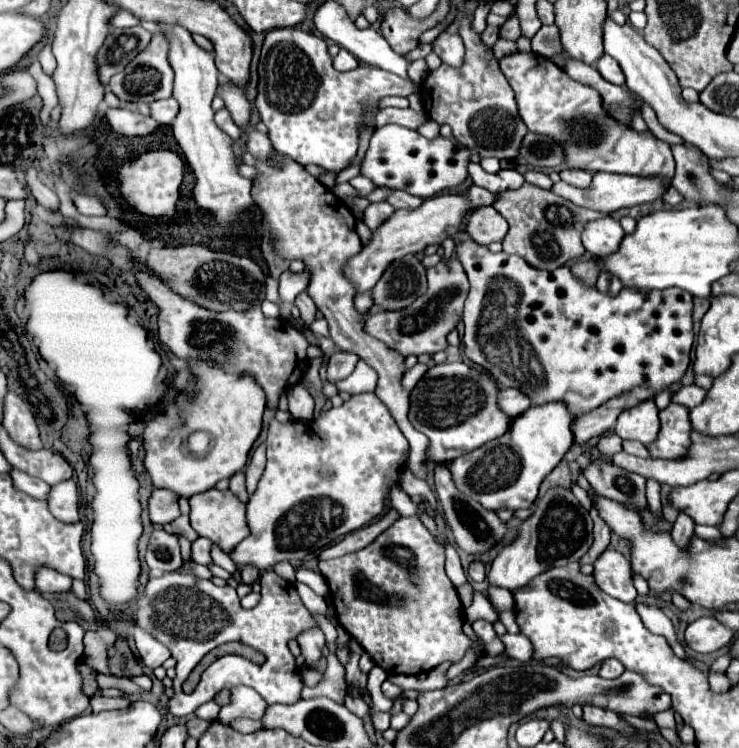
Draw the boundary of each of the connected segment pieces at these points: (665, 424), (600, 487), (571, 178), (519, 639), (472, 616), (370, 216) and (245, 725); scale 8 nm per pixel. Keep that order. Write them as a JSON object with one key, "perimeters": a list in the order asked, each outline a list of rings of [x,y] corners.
{"perimeters":[[[[670,404],[660,412],[660,432],[658,438],[648,444],[652,458],[682,458],[690,446],[690,418],[688,408],[680,404]]],[[[600,458],[584,470],[590,486],[604,498],[620,504],[630,504],[634,508],[646,508],[646,478],[632,474],[628,470],[618,470],[612,460]]],[[[564,168],[564,170],[560,172],[560,178],[562,178],[566,184],[570,184],[570,186],[576,186],[576,188],[588,188],[590,182],[592,182],[592,172]]],[[[506,634],[506,636],[502,636],[500,638],[502,642],[504,642],[504,646],[506,646],[506,654],[510,656],[510,658],[516,658],[516,660],[520,660],[520,662],[528,662],[528,660],[532,660],[532,644],[530,644],[530,640],[526,638],[526,636],[522,636],[522,634]]],[[[474,592],[474,602],[470,608],[466,608],[466,620],[474,622],[476,618],[488,620],[488,622],[498,622],[498,612],[492,608],[492,604],[488,602],[486,596],[482,596],[480,592]]],[[[386,200],[382,202],[376,202],[376,204],[370,204],[366,210],[364,210],[364,222],[370,230],[378,228],[378,224],[382,224],[390,214],[394,212],[394,206],[390,206]]],[[[236,718],[232,722],[232,728],[240,730],[240,732],[252,732],[252,730],[258,730],[262,728],[262,724],[258,720],[250,720],[250,718]]]]}

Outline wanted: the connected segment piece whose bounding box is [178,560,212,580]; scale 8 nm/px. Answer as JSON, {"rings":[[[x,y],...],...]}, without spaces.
{"rings":[[[184,562],[180,568],[178,568],[178,572],[182,570],[182,572],[186,572],[190,568],[190,572],[196,576],[196,578],[206,578],[206,580],[210,580],[212,578],[212,572],[206,568],[206,566],[202,566],[202,564],[196,564],[196,562]]]}

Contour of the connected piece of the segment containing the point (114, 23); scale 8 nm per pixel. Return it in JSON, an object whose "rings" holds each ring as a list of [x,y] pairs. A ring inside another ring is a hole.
{"rings":[[[120,10],[110,18],[110,28],[130,28],[136,24],[138,24],[138,20],[132,18],[132,14],[126,10]]]}

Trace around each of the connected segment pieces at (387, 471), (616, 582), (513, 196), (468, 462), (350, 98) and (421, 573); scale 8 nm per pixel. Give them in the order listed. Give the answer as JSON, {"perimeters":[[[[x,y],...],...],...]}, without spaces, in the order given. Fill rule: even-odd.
{"perimeters":[[[[370,392],[352,396],[340,408],[330,408],[318,420],[294,420],[290,424],[278,424],[272,420],[266,448],[268,462],[264,474],[256,492],[246,504],[250,536],[230,552],[230,558],[236,564],[236,572],[248,564],[258,570],[268,570],[280,560],[302,560],[308,554],[314,554],[332,544],[340,536],[378,518],[384,510],[390,482],[398,480],[400,462],[408,450],[408,442],[386,404],[374,392]]],[[[604,550],[594,562],[594,580],[600,590],[622,602],[634,602],[638,592],[632,584],[630,562],[616,550]]],[[[524,182],[518,190],[498,192],[498,198],[494,200],[492,206],[510,224],[508,234],[502,240],[504,252],[522,256],[530,266],[536,266],[540,270],[554,270],[558,266],[564,266],[570,260],[580,258],[584,254],[584,246],[580,242],[582,226],[594,218],[604,216],[594,210],[580,208],[556,196],[552,190],[542,190],[528,182]]],[[[562,402],[530,406],[512,420],[510,430],[504,436],[450,462],[448,468],[456,488],[492,512],[530,508],[538,496],[540,482],[572,446],[572,420],[574,418]]],[[[298,28],[266,32],[258,74],[256,108],[268,126],[272,146],[302,166],[316,164],[334,172],[348,168],[358,152],[358,122],[364,118],[366,104],[376,108],[384,96],[410,96],[416,92],[412,82],[372,66],[358,66],[350,72],[334,70],[326,42]]],[[[410,516],[410,518],[398,518],[398,522],[394,522],[394,526],[390,526],[388,530],[384,530],[370,546],[358,550],[358,552],[352,552],[352,554],[344,554],[340,558],[332,558],[332,560],[326,560],[326,562],[320,562],[320,572],[324,574],[324,578],[328,580],[328,588],[330,588],[330,596],[332,596],[332,604],[334,604],[334,610],[338,614],[338,622],[340,626],[344,626],[344,630],[354,636],[362,648],[370,654],[370,658],[374,660],[376,666],[382,666],[390,676],[394,672],[398,674],[422,674],[422,672],[430,672],[432,668],[436,668],[438,664],[442,662],[458,662],[462,660],[464,652],[470,648],[470,640],[464,636],[462,632],[462,624],[464,624],[464,608],[460,604],[460,598],[456,594],[456,588],[454,584],[450,582],[450,578],[446,576],[444,572],[444,546],[432,536],[432,532],[416,518],[416,516]]]]}

